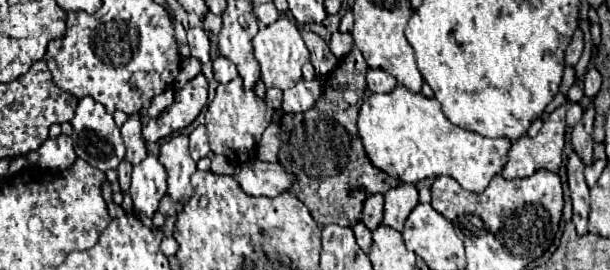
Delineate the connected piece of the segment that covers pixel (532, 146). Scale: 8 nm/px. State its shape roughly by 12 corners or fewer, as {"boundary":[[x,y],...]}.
{"boundary":[[559,106],[535,138],[513,142],[505,180],[559,172],[565,112]]}

